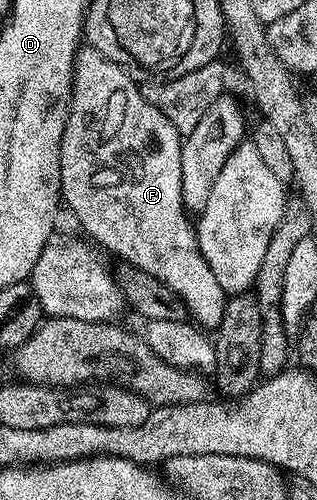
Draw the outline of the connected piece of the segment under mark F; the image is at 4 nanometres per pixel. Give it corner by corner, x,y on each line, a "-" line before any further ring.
79,48
74,61
70,110
60,143
60,183
65,208
74,212
75,219
82,224
81,232
95,246
101,247
107,254
115,253
119,262
134,265
140,271
160,279
160,283
176,291
178,298
186,304
189,316
203,330
214,331
224,315
228,295
220,283
216,283
212,269
202,258
195,226
189,221
188,210
182,203
182,142
183,138
176,127
172,127
170,120
155,105
146,101
139,82
129,77
116,63
100,55
100,51

